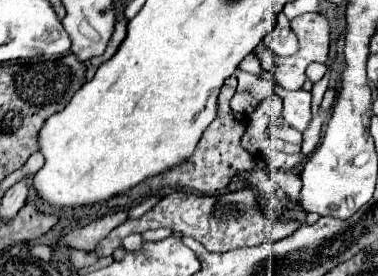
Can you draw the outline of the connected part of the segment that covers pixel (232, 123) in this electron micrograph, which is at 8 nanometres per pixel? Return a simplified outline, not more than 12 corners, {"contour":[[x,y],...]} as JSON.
{"contour":[[236,76],[218,96],[194,158],[108,202],[130,208],[160,190],[216,192],[254,170],[240,142],[246,122],[230,108]]}

